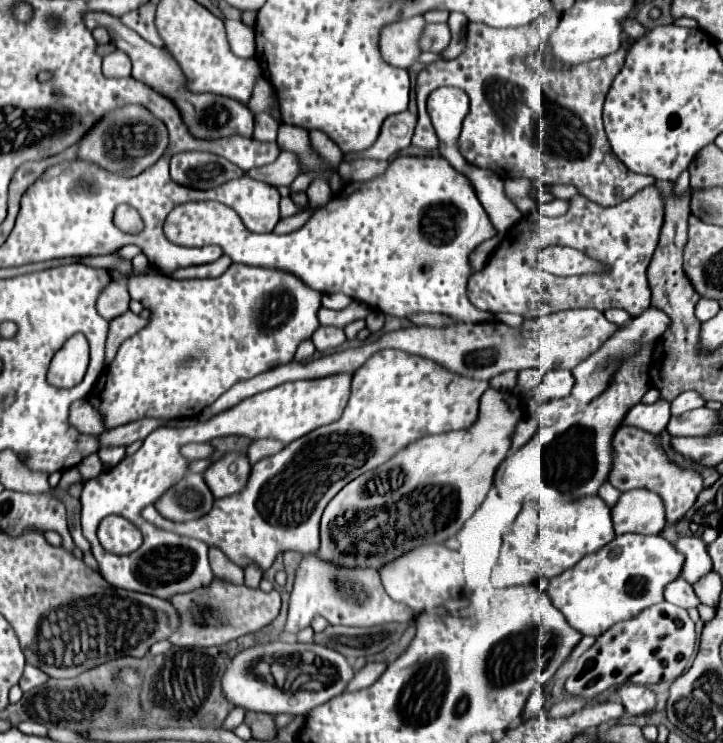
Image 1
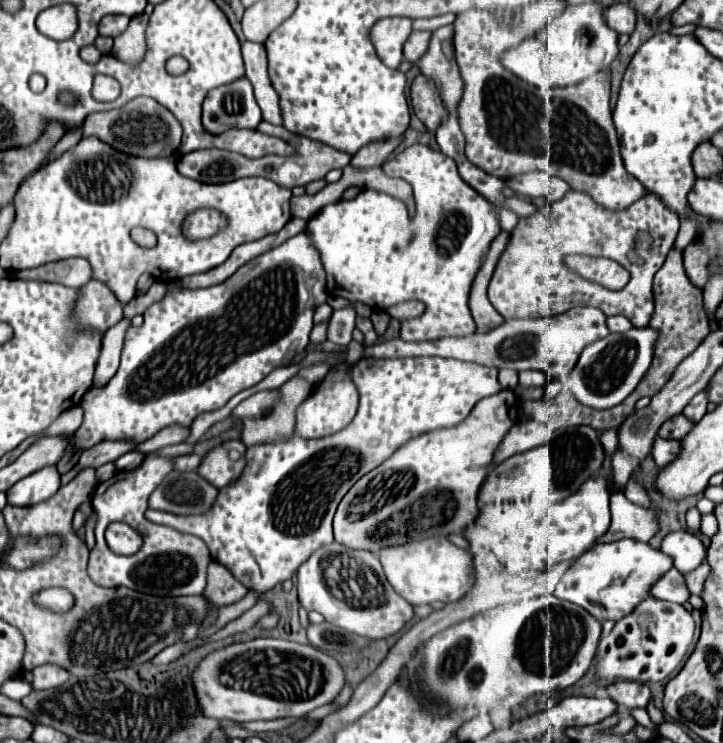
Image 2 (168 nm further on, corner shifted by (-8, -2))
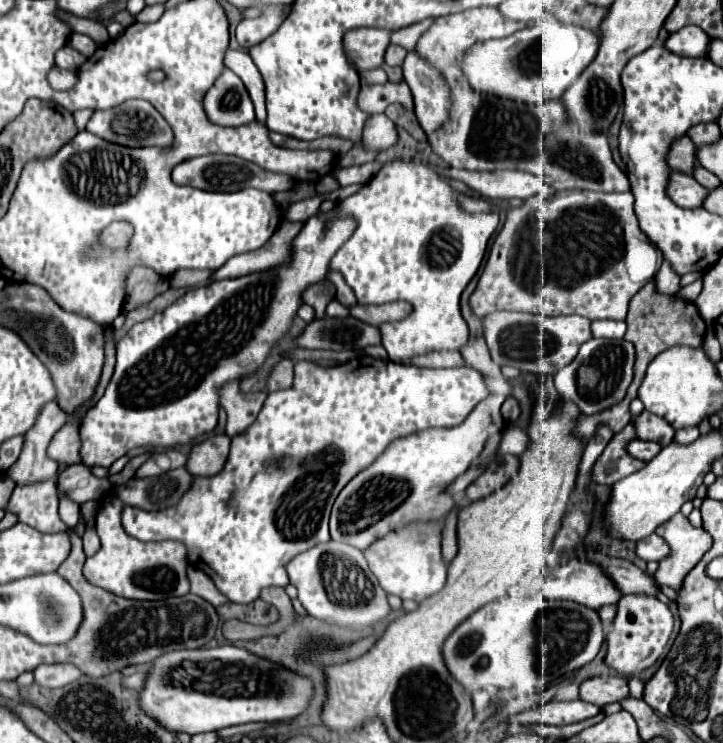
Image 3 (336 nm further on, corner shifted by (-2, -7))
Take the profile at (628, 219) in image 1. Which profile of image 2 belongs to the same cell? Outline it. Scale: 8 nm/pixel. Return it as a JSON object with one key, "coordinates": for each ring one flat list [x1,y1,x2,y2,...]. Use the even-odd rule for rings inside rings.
{"coordinates":[[572,191,562,201,556,201,552,205,546,205,538,209,538,213,524,217,518,221,518,225,510,231,510,239,506,245,506,251,502,253,496,271,492,275,492,281,488,285,488,299,494,305,494,309,504,319,530,319,530,317,552,317,558,313,564,313,572,307,598,307,606,315,624,315,632,321,634,327,646,327,654,313,654,293,652,293,652,277,662,267,668,251,674,245,674,239,678,235,678,215,664,205,664,201,648,193,630,209,622,213,612,213,610,209,602,209,598,203,592,201,592,197,586,197,586,193],[568,253,582,253,592,257,608,257,618,261,622,267,630,271,630,281,624,289,612,291,606,287,598,287,592,281,582,279,580,275,572,273,562,265,564,255]]}

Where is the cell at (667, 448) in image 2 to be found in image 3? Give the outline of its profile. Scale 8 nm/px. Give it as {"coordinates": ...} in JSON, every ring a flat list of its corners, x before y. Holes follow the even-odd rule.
{"coordinates":[[634,438,634,440,630,440,626,444,626,450,628,450,630,456,634,456,634,458,638,458,642,462,650,462,662,450,662,446,658,442,648,442,648,440]]}

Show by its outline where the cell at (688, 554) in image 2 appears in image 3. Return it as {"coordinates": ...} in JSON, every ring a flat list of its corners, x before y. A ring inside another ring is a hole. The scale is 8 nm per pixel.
{"coordinates":[[650,534,648,538,636,542,636,556,646,562,650,562,650,560,660,562,660,558,668,556,668,544,658,534]]}

